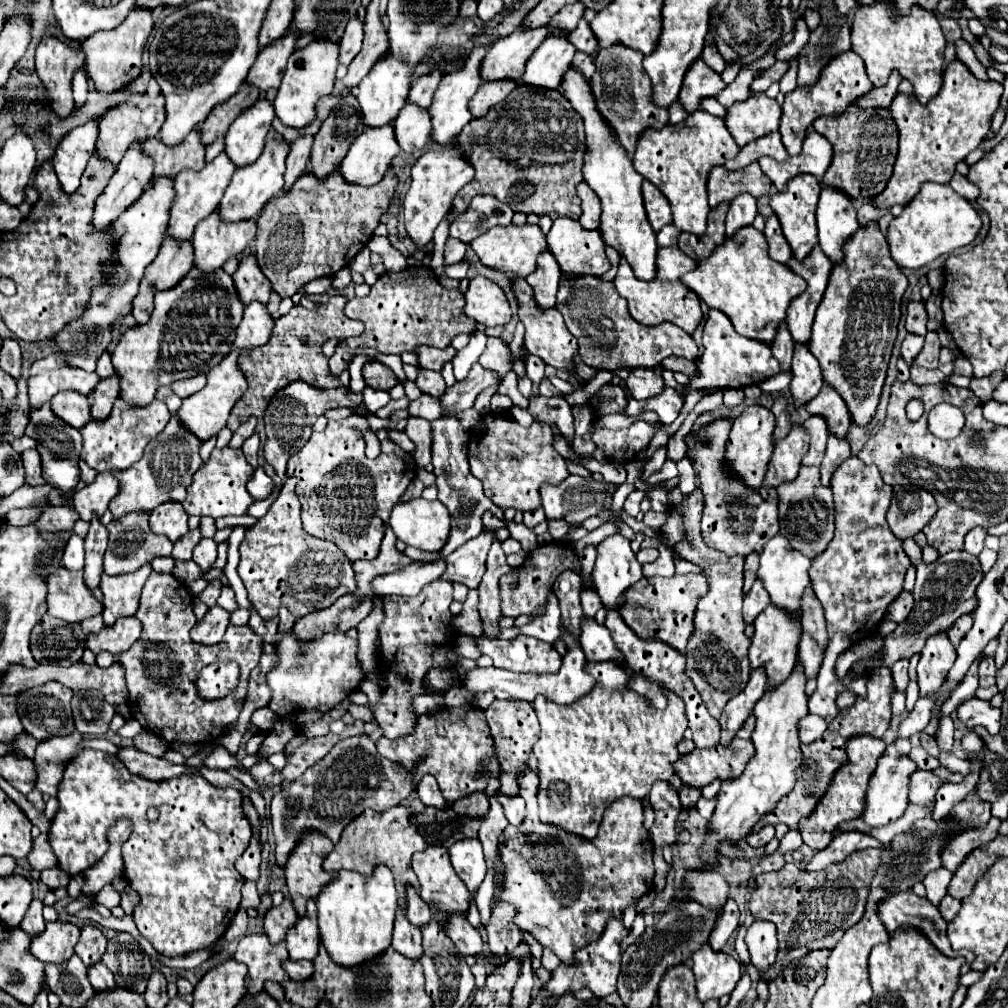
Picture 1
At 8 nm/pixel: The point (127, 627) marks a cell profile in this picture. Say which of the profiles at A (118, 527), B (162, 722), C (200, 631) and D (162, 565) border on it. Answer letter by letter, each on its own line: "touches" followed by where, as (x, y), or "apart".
A: apart
B: touches (136, 640)
C: apart
D: apart

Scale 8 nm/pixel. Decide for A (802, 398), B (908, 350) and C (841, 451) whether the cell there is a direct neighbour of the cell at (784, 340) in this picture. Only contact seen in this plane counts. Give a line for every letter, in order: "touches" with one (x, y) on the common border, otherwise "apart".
A: touches (792, 357)
B: apart
C: apart

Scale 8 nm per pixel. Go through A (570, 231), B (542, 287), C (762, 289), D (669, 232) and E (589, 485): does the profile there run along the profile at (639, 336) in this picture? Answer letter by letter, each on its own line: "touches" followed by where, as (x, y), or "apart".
A: touches (580, 276)
B: touches (557, 292)
C: apart
D: apart
E: apart

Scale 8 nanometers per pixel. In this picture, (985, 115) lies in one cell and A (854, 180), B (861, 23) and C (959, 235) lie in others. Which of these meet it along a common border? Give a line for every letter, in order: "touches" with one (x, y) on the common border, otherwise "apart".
A: touches (897, 152)
B: touches (935, 95)
C: touches (922, 184)

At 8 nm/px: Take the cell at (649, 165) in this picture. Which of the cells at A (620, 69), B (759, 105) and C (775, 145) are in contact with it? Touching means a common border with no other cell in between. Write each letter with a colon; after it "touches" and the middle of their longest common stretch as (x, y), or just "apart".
A: touches (642, 134)
B: touches (730, 133)
C: touches (732, 158)

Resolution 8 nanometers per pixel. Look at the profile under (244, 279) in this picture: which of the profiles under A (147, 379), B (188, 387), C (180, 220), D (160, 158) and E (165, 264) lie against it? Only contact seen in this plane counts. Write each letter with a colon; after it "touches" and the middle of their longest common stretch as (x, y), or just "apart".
A: touches (236, 292)
B: apart
C: apart
D: apart
E: apart

